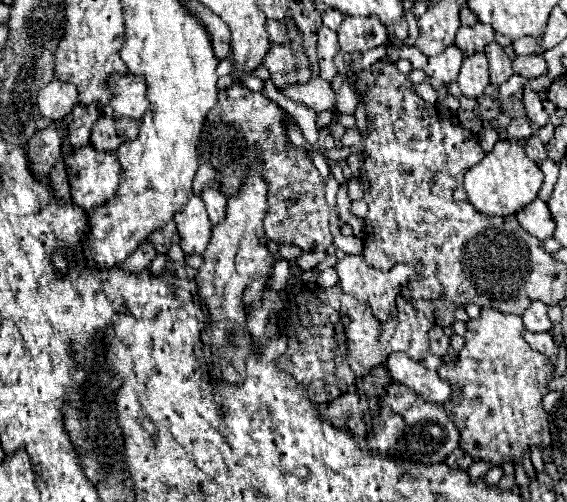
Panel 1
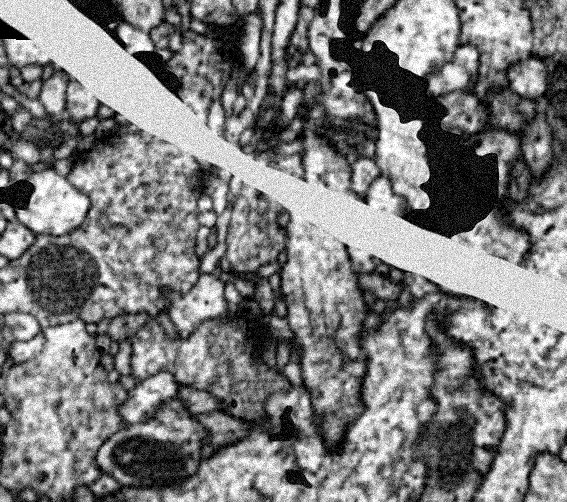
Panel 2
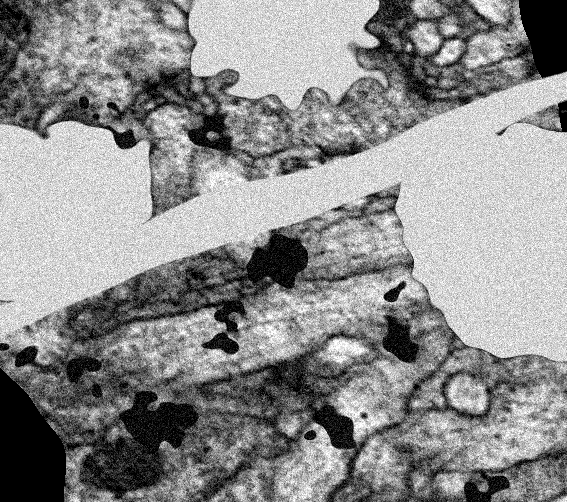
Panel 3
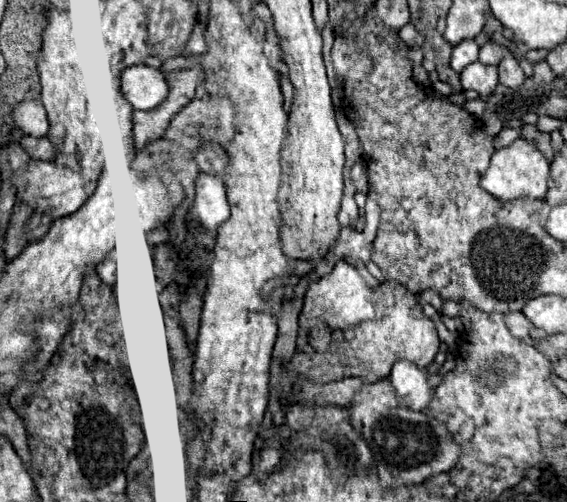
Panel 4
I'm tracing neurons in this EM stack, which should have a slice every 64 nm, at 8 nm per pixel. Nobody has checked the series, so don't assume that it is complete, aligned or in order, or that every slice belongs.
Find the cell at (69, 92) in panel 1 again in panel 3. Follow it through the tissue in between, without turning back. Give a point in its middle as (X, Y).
(453, 485)

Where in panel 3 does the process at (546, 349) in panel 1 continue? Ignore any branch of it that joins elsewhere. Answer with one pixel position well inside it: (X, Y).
(172, 17)

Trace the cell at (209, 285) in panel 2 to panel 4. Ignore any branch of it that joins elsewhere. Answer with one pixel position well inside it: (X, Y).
(341, 301)

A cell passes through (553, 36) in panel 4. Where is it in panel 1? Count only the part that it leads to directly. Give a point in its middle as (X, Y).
(516, 8)

